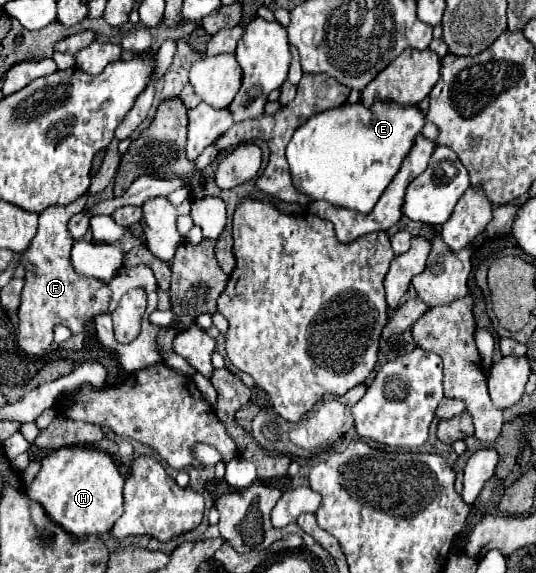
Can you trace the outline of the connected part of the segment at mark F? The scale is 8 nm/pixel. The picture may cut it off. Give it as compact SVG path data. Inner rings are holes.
M81 196L79 200L75 200L73 204L67 206L49 206L47 210L43 210L39 214L39 232L37 236L31 240L25 256L23 256L23 264L27 268L25 272L25 286L21 292L21 306L19 306L19 348L31 356L41 356L53 342L53 328L57 324L67 326L73 334L83 332L85 324L91 322L95 316L107 312L109 300L111 300L111 290L107 288L107 284L103 284L101 280L91 280L89 276L77 276L77 272L71 268L71 248L73 248L73 238L67 230L67 222L73 214L81 212L85 208L85 196Z

